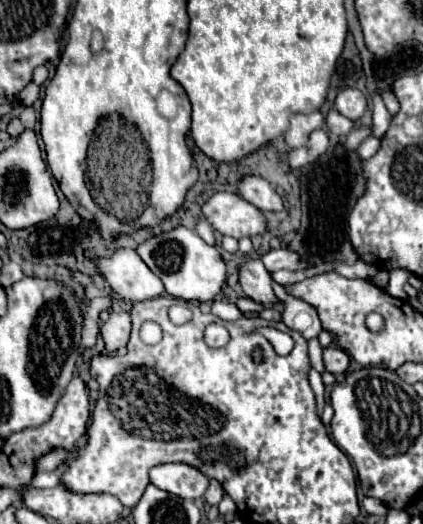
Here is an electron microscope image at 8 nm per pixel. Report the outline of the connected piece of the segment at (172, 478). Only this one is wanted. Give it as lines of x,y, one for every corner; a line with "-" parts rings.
183,462
153,466
149,476
157,488
189,500
201,498
209,484
209,478
205,478
201,470
197,470
195,466
185,466

